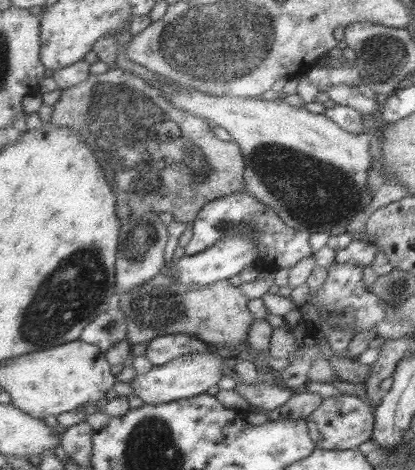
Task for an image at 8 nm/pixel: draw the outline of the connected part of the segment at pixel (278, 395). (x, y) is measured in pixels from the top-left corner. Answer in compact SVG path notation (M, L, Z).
M236 383L234 390L247 401L247 404L251 404L251 406L260 408L263 411L279 408L289 399L291 394L295 394L295 392L283 386L270 385L269 383L256 385Z

